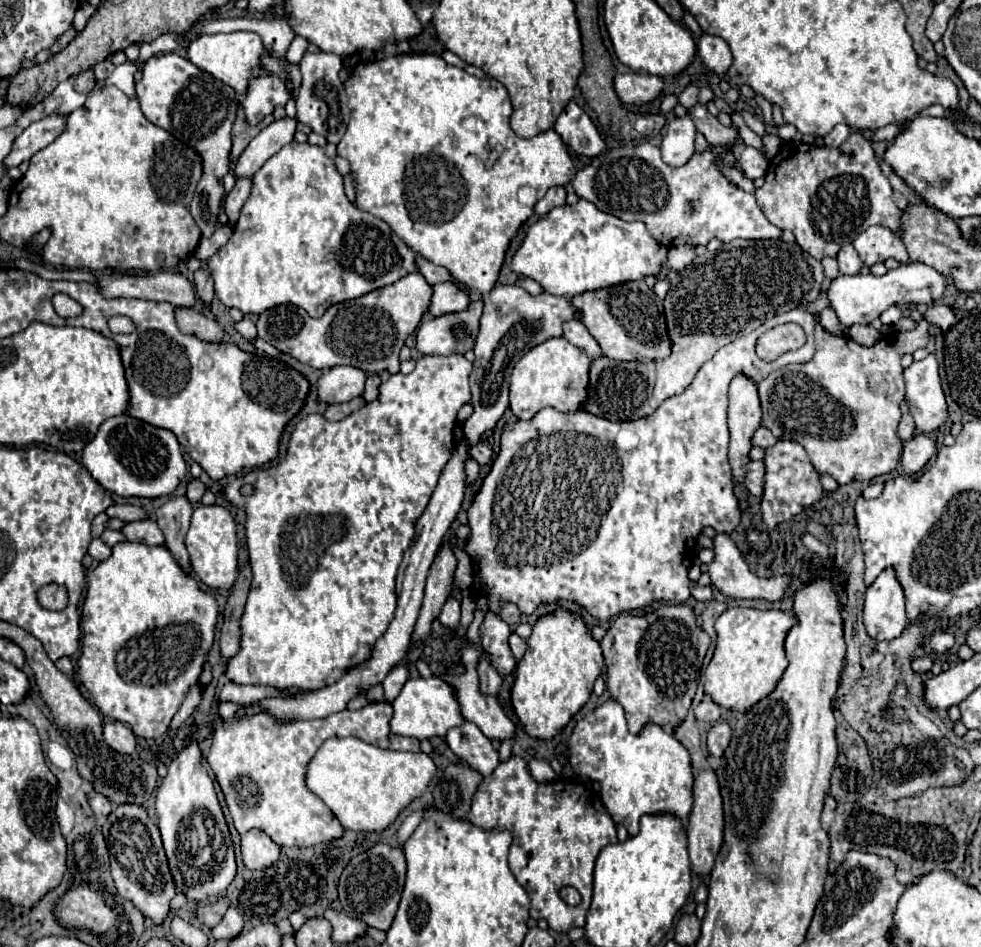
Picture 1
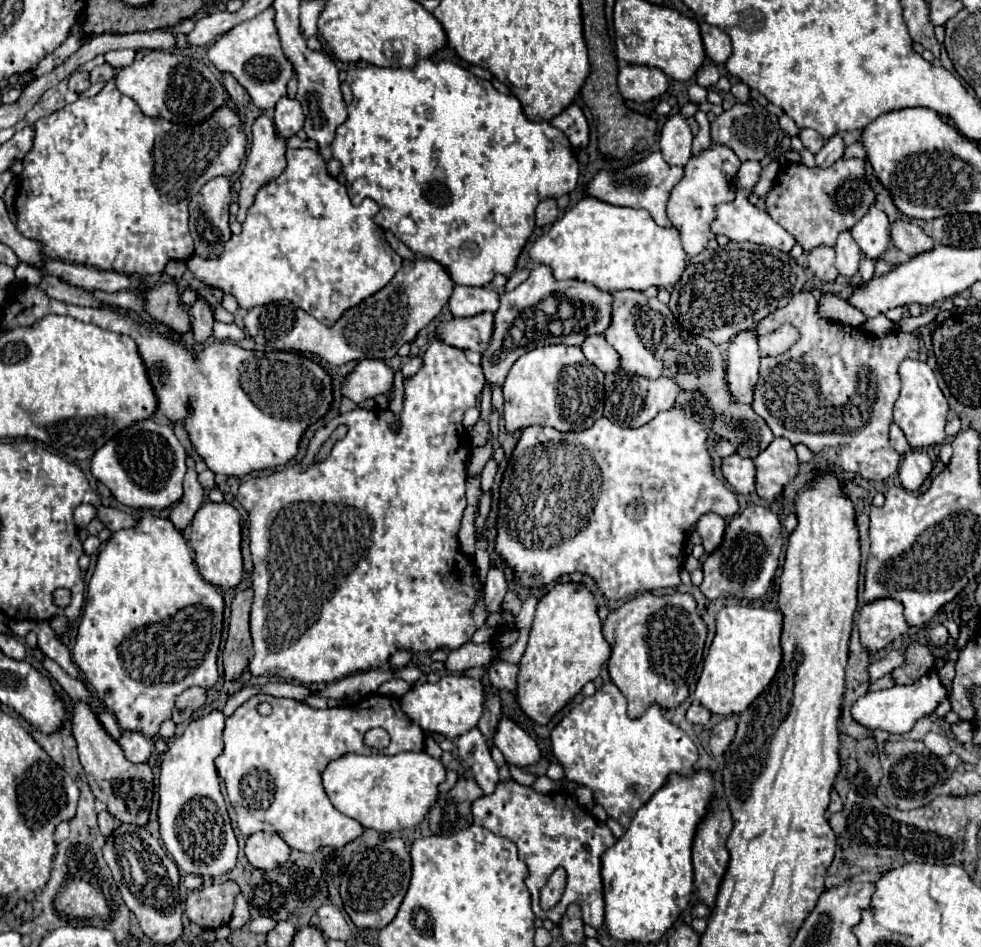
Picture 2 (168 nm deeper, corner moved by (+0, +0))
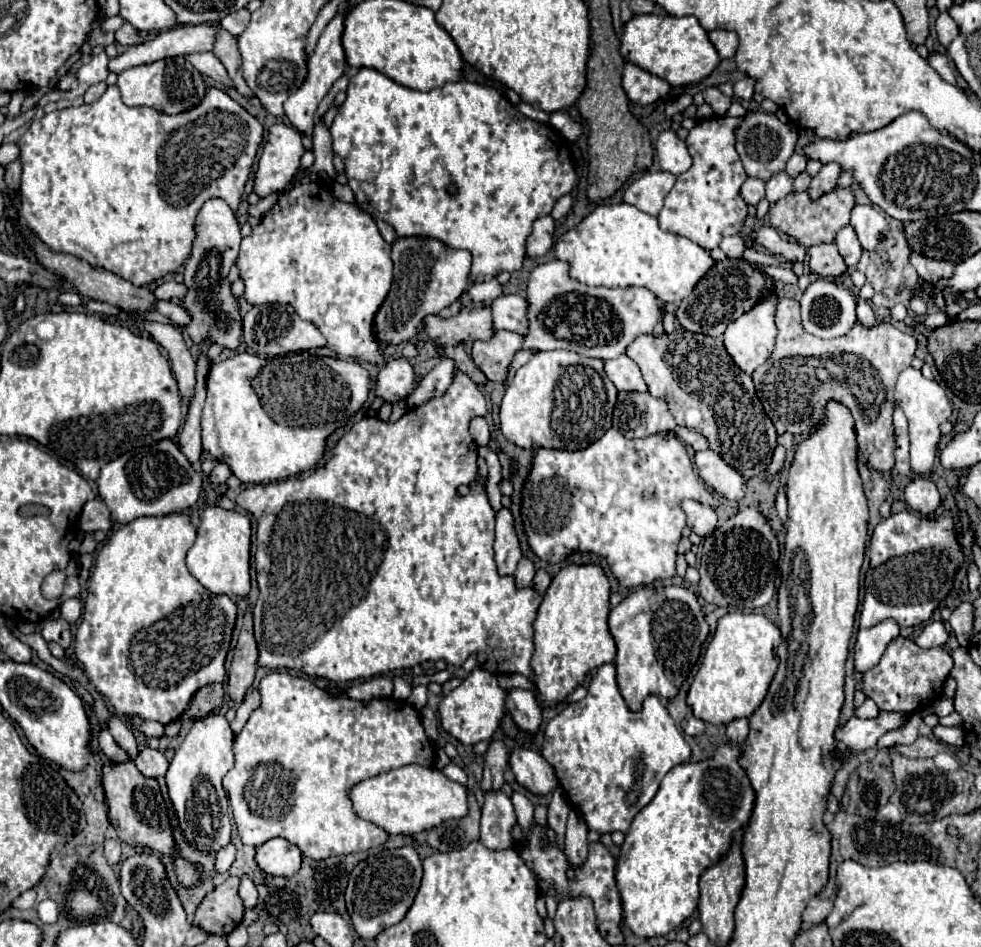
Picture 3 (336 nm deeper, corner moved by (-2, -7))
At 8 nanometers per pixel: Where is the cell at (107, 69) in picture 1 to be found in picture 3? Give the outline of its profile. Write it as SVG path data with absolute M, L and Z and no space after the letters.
M98 82L98 84L90 86L90 88L88 88L88 92L84 94L84 102L86 102L86 104L96 102L96 100L104 94L104 90L106 90L106 88L108 88L108 86L106 86L106 82Z

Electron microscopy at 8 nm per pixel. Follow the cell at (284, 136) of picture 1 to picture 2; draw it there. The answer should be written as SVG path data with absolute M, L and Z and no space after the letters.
M282 97L274 107L274 127L278 137L292 137L304 125L304 113L296 99Z

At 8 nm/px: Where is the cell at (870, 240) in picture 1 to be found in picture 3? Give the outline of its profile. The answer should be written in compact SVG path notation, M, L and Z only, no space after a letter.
M856 204L852 210L850 224L854 226L864 250L874 250L888 228L888 222L886 222L882 210L872 204L868 204L868 206Z

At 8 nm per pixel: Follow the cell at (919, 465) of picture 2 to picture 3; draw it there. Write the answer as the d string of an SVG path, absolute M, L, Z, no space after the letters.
M916 476L906 486L906 504L920 514L932 514L940 506L940 492L936 484L926 476Z

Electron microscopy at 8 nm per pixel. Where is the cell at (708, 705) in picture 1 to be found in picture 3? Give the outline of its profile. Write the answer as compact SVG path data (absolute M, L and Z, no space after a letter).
M688 716L684 722L682 722L682 730L690 736L700 736L704 732L704 722L694 718L694 716Z

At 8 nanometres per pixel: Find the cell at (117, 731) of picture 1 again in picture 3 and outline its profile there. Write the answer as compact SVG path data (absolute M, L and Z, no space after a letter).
M144 748L134 762L136 762L136 768L150 778L160 778L168 770L168 760L164 758L164 754L152 748Z

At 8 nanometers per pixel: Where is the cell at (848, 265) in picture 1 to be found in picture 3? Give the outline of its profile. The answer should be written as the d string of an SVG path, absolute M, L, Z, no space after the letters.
M850 224L844 226L844 228L840 228L834 242L836 242L842 258L846 260L846 266L852 268L860 260L860 256L862 256L862 246L858 242L858 236L856 236L854 228Z

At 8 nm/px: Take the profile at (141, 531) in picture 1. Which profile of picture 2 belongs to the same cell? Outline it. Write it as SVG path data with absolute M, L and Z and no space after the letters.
M98 507L98 519L110 529L110 531L120 531L120 529L130 529L136 527L136 519L124 511L118 511L114 507Z

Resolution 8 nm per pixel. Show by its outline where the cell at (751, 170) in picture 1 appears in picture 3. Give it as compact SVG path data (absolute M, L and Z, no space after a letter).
M748 178L742 186L742 198L746 200L746 204L756 206L764 198L764 182L758 178Z

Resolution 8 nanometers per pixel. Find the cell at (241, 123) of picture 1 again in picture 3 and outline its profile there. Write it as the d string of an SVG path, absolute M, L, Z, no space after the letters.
M220 24L218 32L216 32L216 40L214 40L214 54L222 60L222 64L226 66L228 74L232 76L232 80L236 82L236 88L242 96L252 96L250 88L246 86L244 78L242 78L242 70L240 70L240 52L238 52L238 42L236 36L232 36L230 32L226 32Z

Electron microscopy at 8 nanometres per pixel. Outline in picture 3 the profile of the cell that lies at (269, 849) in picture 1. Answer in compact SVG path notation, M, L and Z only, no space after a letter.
M272 838L256 848L256 862L270 876L294 876L302 864L302 852L284 838Z

